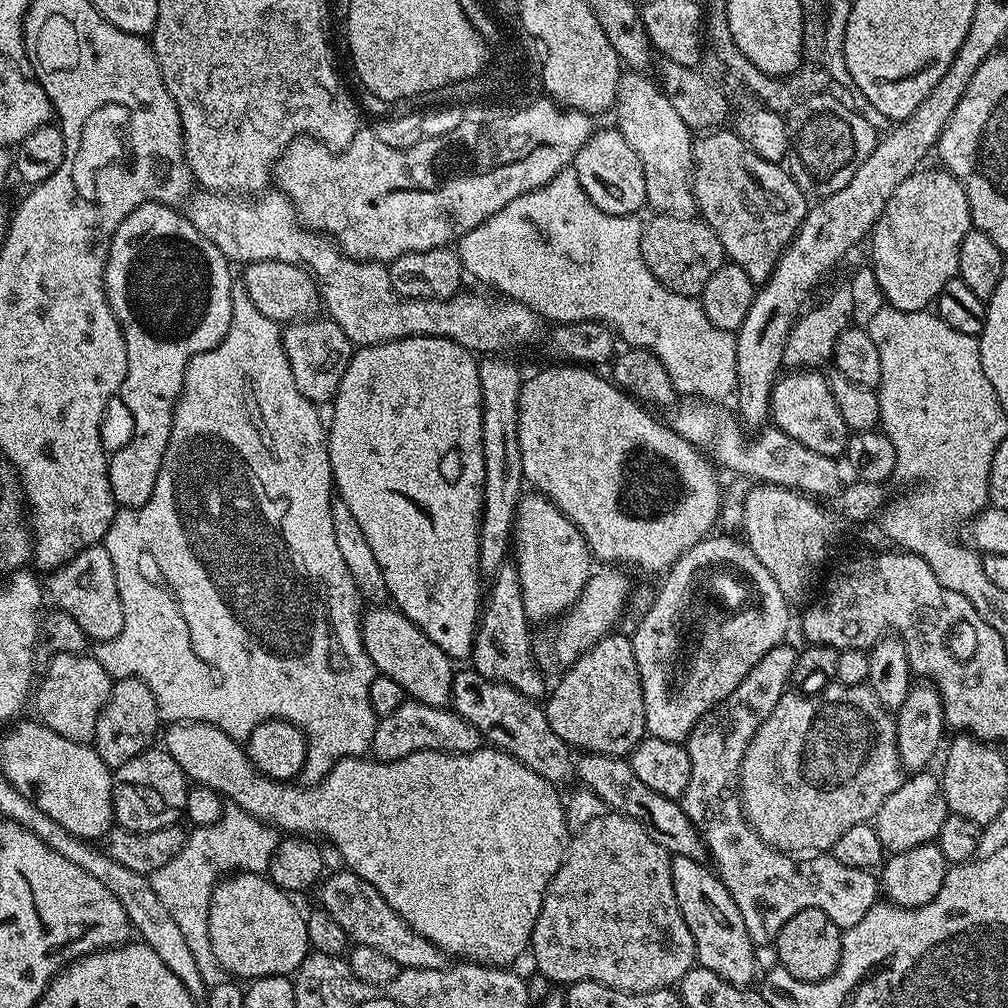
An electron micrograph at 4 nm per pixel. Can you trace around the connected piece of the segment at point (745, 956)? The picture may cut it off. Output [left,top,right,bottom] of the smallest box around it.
[672,856,756,985]

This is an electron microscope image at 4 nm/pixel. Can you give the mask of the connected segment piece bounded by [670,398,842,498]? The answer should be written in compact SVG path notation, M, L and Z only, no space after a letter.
M684 398L671 409L671 412L671 428L682 438L686 438L686 442L690 442L695 448L706 450L709 446L712 450L712 452L710 451L711 457L714 460L716 458L717 461L715 460L715 463L721 469L724 467L728 472L737 472L740 476L749 476L752 482L777 484L779 488L790 488L794 492L803 492L813 498L832 496L836 491L837 495L841 491L840 468L836 465L839 463L831 456L817 454L814 450L809 450L808 447L802 446L802 442L790 438L790 434L786 434L780 428L775 426L765 427L763 430L760 430L765 430L765 432L758 433L748 444L748 436L743 432L745 429L742 427L741 421L731 411L728 413L724 406L721 406L719 403L699 398Z

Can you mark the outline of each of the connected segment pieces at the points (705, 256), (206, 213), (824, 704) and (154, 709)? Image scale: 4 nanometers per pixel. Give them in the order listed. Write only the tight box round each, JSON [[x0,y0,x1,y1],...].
[[642,214,726,297],[186,190,541,354],[738,682,902,854],[94,676,162,770]]

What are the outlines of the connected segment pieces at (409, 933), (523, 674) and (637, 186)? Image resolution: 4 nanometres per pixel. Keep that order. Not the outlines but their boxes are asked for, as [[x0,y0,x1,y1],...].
[[319,871,449,970],[471,562,545,702],[574,126,646,216]]

